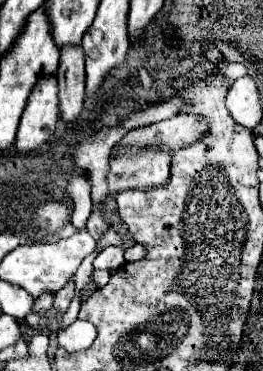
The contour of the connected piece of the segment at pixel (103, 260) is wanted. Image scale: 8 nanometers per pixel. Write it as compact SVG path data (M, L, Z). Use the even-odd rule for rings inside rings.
M106 247L104 251L98 253L98 257L92 263L92 273L100 271L100 269L120 269L124 265L124 257L122 257L122 249L118 247Z

